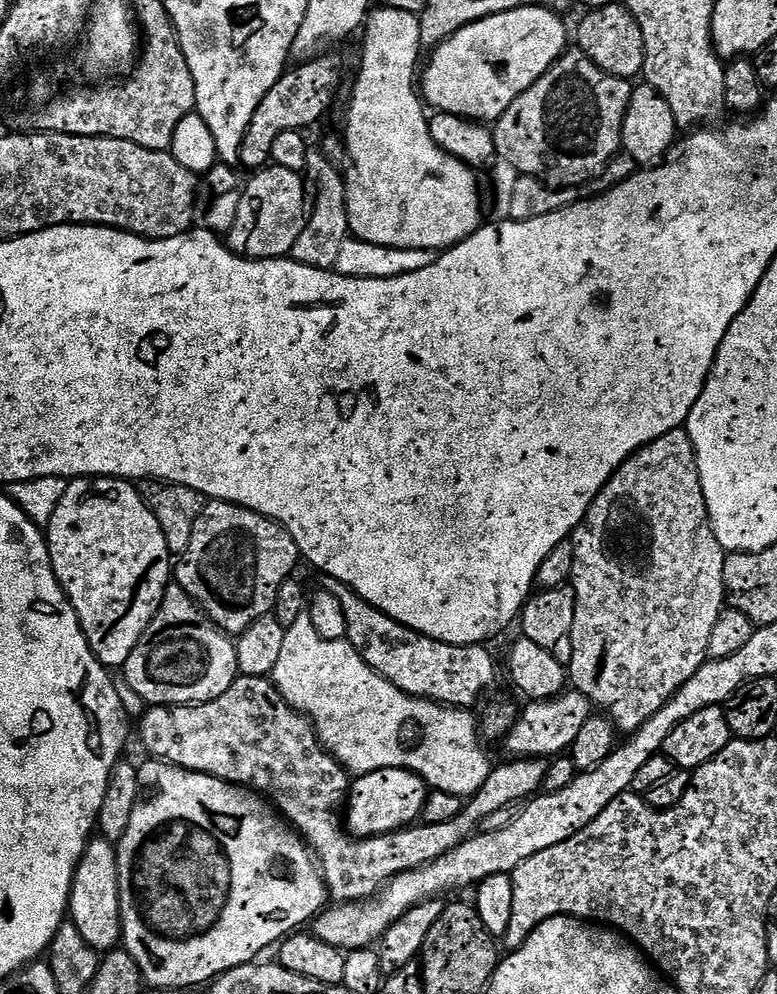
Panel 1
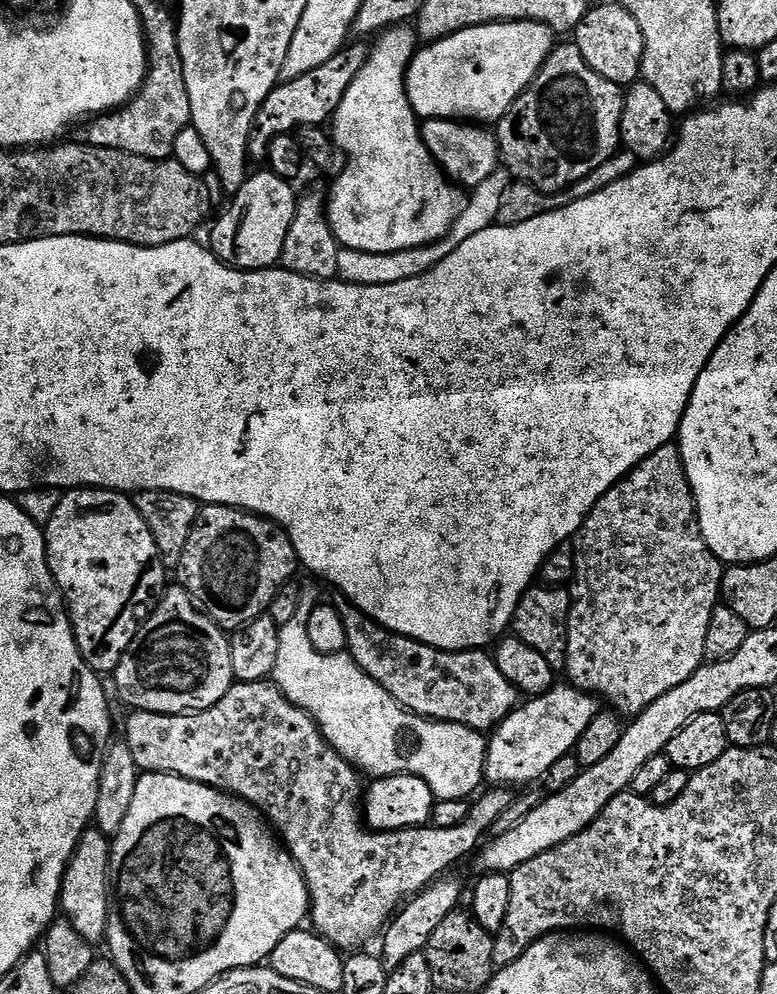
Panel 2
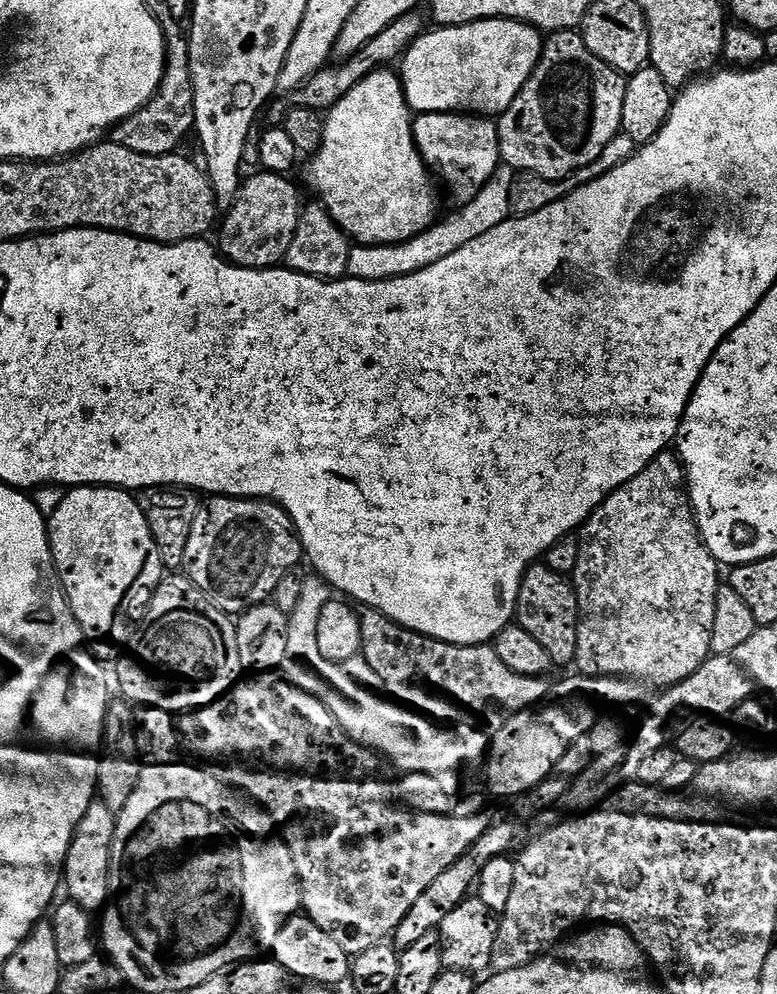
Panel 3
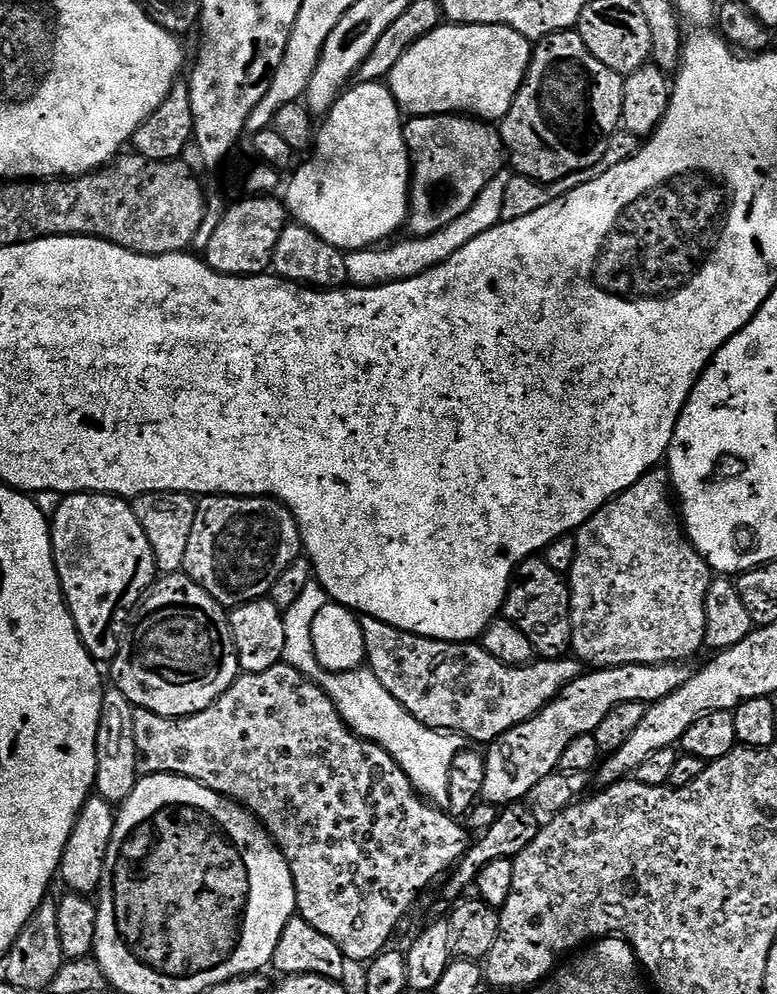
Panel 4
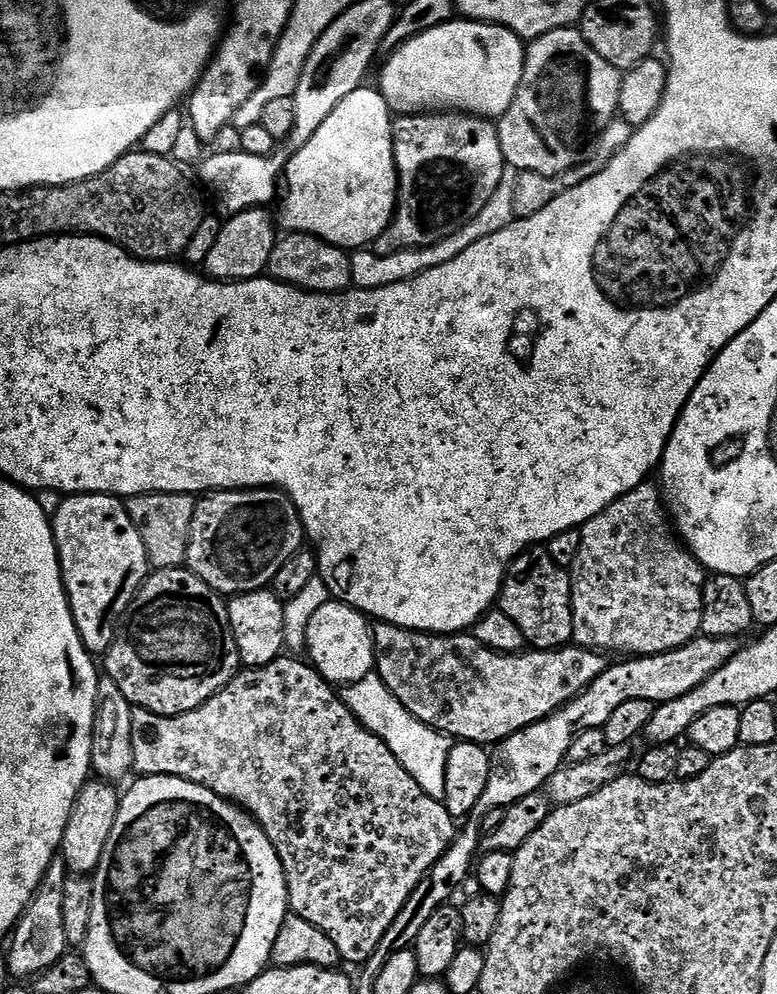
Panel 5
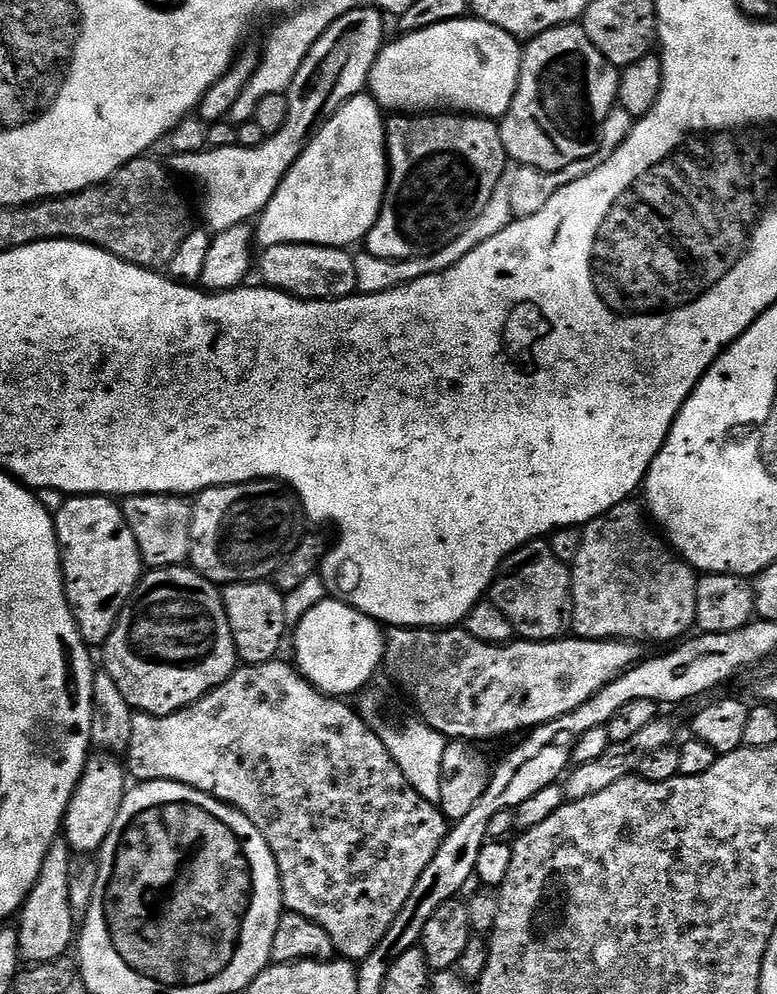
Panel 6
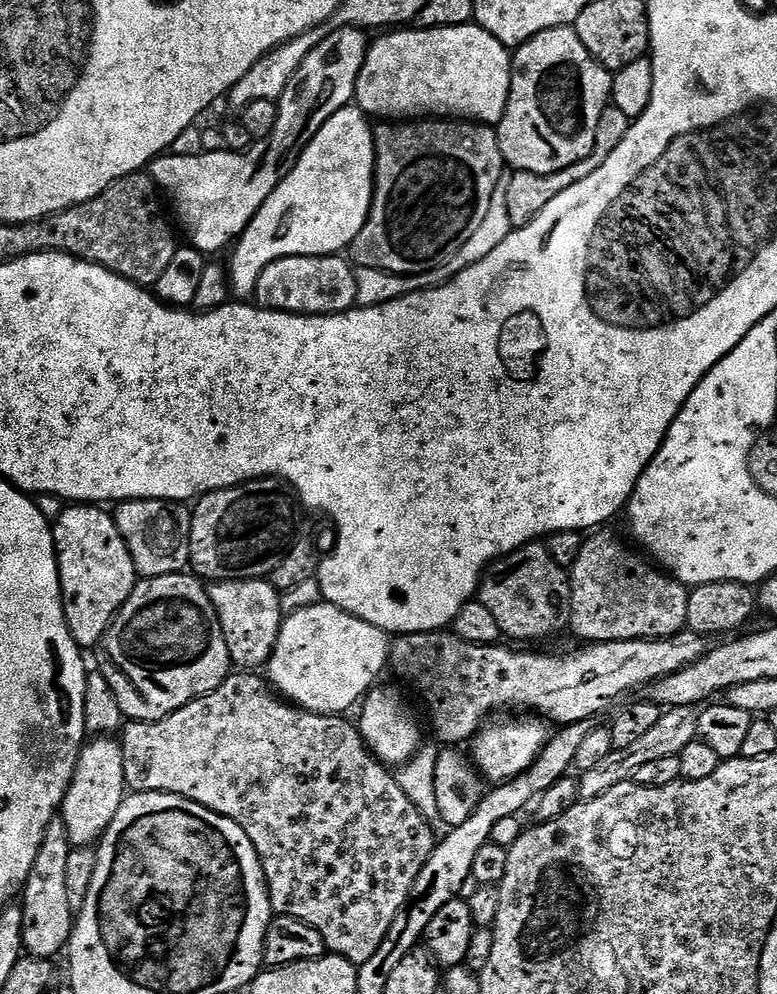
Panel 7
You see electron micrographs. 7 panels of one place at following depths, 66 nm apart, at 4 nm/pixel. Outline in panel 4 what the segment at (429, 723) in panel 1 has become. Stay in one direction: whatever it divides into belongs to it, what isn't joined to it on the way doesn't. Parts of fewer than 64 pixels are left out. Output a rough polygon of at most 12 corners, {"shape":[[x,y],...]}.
{"shape":[[319,582],[283,609],[283,663],[357,736],[387,750],[433,805],[447,805],[459,732],[427,728],[369,670],[327,672],[312,627]]}

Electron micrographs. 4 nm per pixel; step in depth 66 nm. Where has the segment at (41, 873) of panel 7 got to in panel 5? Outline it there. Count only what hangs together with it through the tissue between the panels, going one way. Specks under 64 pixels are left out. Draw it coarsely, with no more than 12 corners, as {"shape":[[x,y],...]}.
{"shape":[[63,859],[10,937],[9,977],[35,978],[69,951]]}

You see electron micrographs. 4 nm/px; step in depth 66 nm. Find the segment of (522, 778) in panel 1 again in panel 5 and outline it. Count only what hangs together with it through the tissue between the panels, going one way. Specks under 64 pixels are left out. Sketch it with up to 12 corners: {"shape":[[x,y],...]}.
{"shape":[[311,663],[133,707],[243,808],[291,915],[380,952],[458,824]]}

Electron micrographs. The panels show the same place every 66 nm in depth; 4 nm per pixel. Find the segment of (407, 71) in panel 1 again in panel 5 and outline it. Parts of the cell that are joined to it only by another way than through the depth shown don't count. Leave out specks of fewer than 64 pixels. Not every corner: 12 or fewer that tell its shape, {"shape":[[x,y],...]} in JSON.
{"shape":[[346,94],[286,160],[284,224],[364,250],[396,214],[394,113]]}

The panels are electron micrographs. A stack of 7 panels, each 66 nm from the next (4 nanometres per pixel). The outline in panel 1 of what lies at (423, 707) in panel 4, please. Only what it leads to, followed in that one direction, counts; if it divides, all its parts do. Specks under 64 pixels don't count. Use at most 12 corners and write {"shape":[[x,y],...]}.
{"shape":[[363,603],[347,641],[398,690],[475,709],[496,684],[479,644],[447,644]]}

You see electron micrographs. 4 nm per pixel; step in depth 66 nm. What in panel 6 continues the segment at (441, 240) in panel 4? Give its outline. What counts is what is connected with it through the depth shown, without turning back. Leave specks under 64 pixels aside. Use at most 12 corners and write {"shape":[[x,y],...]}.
{"shape":[[494,190],[486,210],[450,246],[413,260],[354,256],[364,294],[405,287],[462,262],[474,246],[506,230],[510,190]]}

